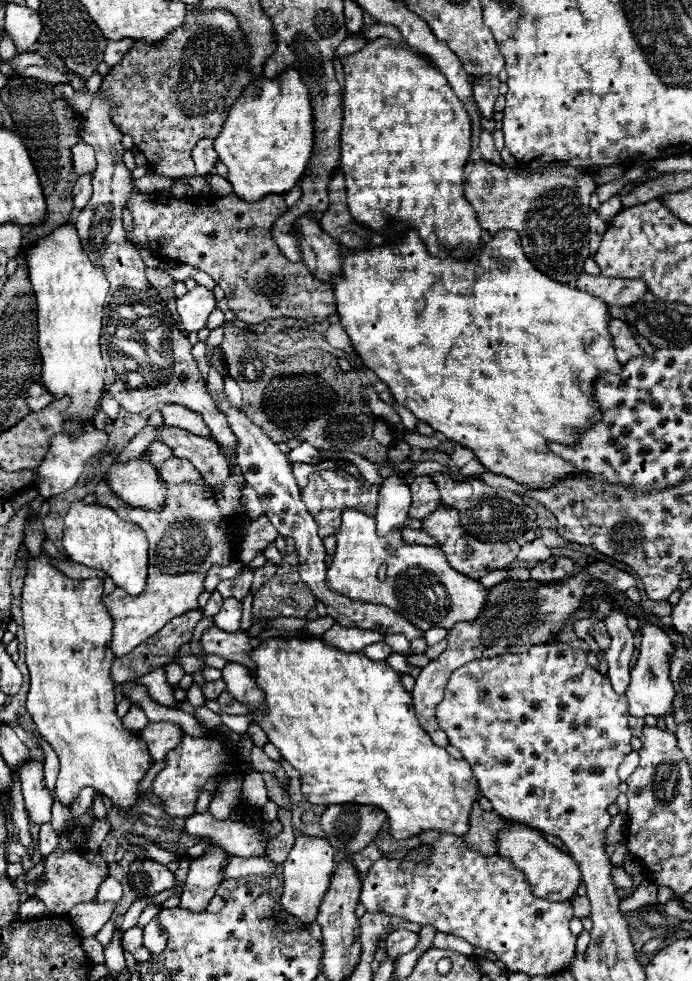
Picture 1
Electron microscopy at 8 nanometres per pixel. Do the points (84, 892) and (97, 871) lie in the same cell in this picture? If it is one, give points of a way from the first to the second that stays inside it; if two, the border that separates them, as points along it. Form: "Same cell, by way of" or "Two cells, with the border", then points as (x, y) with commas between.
Same cell, by way of (90, 881)

